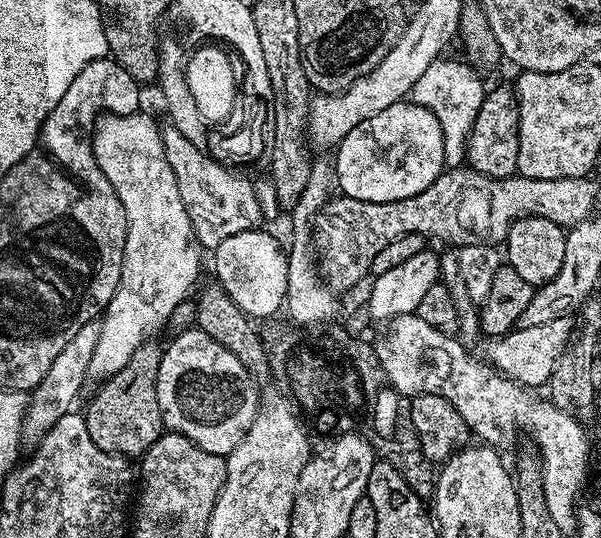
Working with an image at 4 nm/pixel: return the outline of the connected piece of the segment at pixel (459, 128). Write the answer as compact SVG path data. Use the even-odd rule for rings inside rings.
M440 58L417 78L409 97L410 103L421 104L438 118L443 128L443 163L448 169L460 167L467 158L467 140L475 131L475 120L483 108L485 91L476 69L459 60Z

